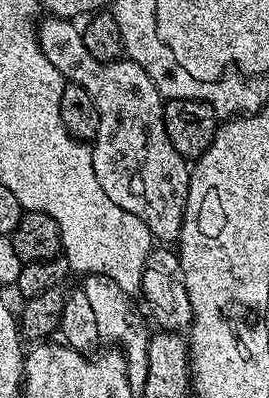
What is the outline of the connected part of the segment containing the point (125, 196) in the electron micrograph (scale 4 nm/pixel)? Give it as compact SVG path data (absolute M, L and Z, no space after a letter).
M56 17L46 20L37 31L42 53L59 69L66 84L74 83L87 89L91 101L95 101L95 109L99 109L99 129L91 150L95 178L103 193L107 193L119 209L139 217L154 240L165 245L172 244L172 239L173 242L180 240L191 167L183 156L175 153L175 145L171 145L171 137L167 137L163 125L165 103L159 89L155 89L155 81L128 57L111 63L97 61L84 47L82 28L76 22Z

